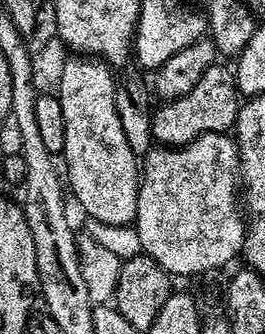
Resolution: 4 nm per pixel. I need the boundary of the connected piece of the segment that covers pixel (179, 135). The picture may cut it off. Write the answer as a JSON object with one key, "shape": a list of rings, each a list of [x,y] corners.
{"shape":[[[222,63],[210,64],[205,74],[201,74],[201,82],[197,82],[197,86],[189,90],[189,94],[170,101],[163,106],[167,108],[157,109],[155,116],[150,117],[151,139],[156,145],[183,148],[189,142],[210,132],[227,132],[234,129],[241,107],[241,93],[235,84],[234,71]]]}

